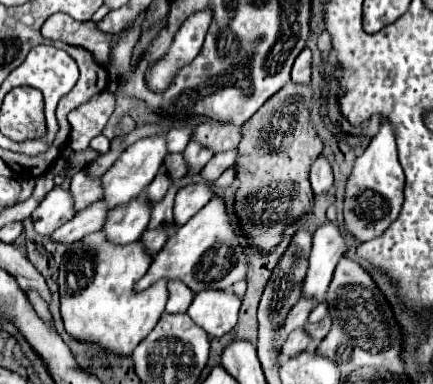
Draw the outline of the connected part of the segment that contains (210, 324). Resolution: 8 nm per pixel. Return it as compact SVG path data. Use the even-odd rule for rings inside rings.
M205 289L195 295L187 313L209 337L221 337L235 327L239 309L241 297L231 289Z

